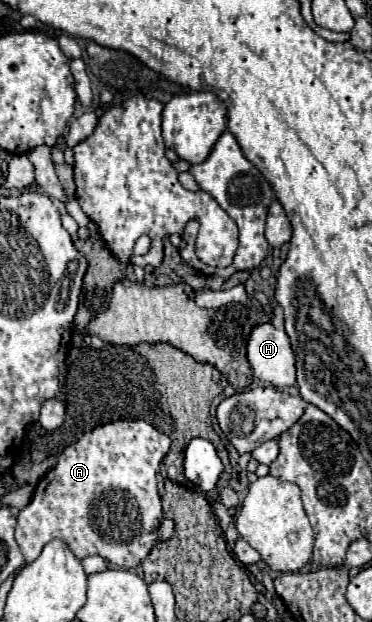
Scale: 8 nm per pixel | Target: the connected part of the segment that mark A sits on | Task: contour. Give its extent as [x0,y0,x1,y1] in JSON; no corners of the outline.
[16,420,174,568]

